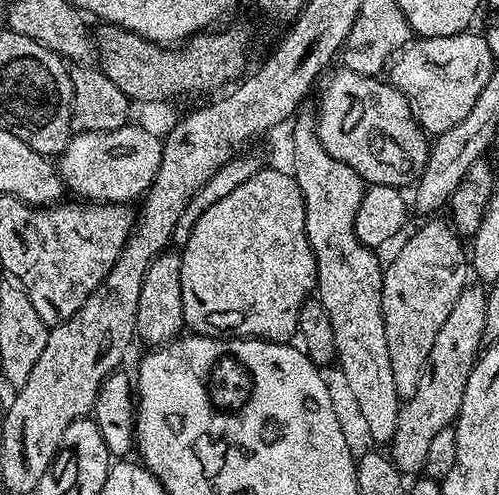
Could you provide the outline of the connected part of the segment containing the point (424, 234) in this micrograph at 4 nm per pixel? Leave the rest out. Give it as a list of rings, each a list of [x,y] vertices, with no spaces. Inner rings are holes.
[[[430,218],[423,228],[418,228],[406,240],[406,245],[394,256],[394,261],[387,263],[383,274],[382,316],[384,334],[387,338],[388,356],[391,359],[392,377],[396,382],[396,390],[402,398],[416,394],[416,386],[420,386],[422,371],[426,368],[428,354],[432,354],[432,342],[436,342],[436,334],[440,334],[440,326],[444,326],[452,306],[456,306],[456,298],[468,287],[472,268],[468,263],[468,248],[457,228],[445,219]]]

